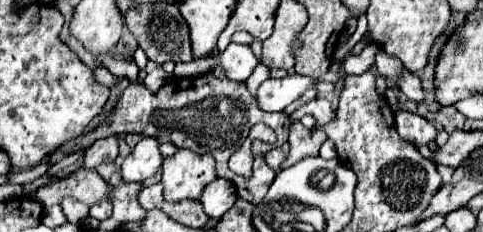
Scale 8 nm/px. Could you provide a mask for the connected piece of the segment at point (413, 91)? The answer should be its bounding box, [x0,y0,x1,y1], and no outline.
[396,68,422,102]

